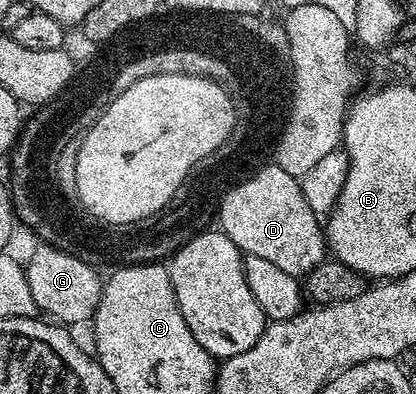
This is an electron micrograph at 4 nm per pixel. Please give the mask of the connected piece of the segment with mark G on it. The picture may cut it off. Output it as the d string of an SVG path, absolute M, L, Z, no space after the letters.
M39 244L25 265L29 292L33 292L36 311L52 314L54 321L87 322L95 316L95 309L103 295L104 279L94 265L83 262L75 255L58 250L55 246Z

